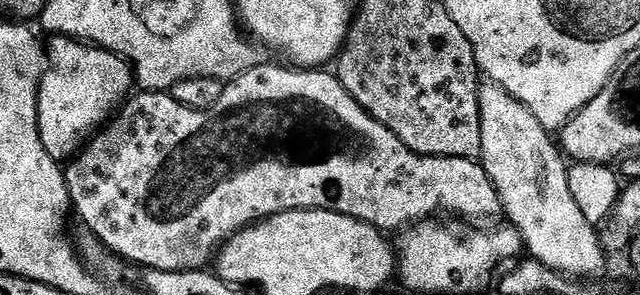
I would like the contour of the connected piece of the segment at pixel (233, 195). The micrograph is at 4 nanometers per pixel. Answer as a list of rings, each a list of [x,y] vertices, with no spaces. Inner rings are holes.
[[[270,61],[261,64],[259,67],[252,67],[249,71],[244,71],[242,75],[236,75],[234,79],[228,80],[223,89],[223,97],[217,102],[217,107],[223,109],[224,107],[245,107],[242,111],[233,111],[230,115],[213,115],[217,113],[210,113],[209,111],[194,111],[193,108],[183,105],[179,101],[175,101],[172,94],[163,91],[141,91],[134,94],[132,98],[124,104],[123,110],[106,126],[104,129],[98,130],[86,142],[85,146],[81,148],[79,154],[72,160],[71,166],[67,171],[67,182],[69,185],[69,198],[71,200],[72,210],[110,247],[113,251],[118,251],[125,259],[130,259],[133,263],[142,263],[145,269],[152,269],[155,271],[200,271],[208,268],[214,262],[215,256],[222,243],[228,241],[236,231],[243,230],[244,227],[250,226],[260,220],[268,219],[271,215],[278,215],[284,211],[334,211],[340,215],[350,215],[353,219],[358,219],[364,223],[369,223],[372,227],[380,229],[382,232],[390,233],[396,232],[398,229],[408,228],[410,225],[416,224],[418,221],[428,220],[436,213],[440,207],[446,207],[449,211],[454,211],[454,216],[460,217],[465,221],[477,221],[473,219],[493,219],[496,215],[502,214],[501,202],[497,196],[497,190],[492,181],[489,180],[489,175],[485,172],[484,167],[476,159],[464,159],[463,157],[435,157],[434,155],[420,155],[411,149],[407,149],[407,145],[403,145],[403,141],[399,141],[399,137],[395,137],[395,133],[391,133],[379,121],[375,121],[375,117],[368,115],[366,111],[359,105],[359,101],[355,101],[355,97],[351,97],[351,93],[347,93],[347,89],[343,89],[340,79],[336,74],[330,73],[325,69],[294,69],[289,67],[276,67],[276,62]]]

